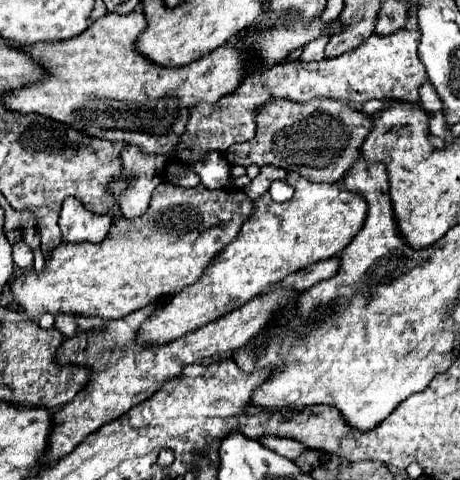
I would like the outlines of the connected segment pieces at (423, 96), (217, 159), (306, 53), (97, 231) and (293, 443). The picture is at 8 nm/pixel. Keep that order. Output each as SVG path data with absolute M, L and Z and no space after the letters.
M428 82L420 88L420 104L430 114L432 112L442 112L442 100L440 100L438 92L434 92L432 84L428 84Z
M206 152L206 156L202 160L198 160L198 164L178 164L178 162L170 162L166 168L166 174L172 176L182 176L186 172L196 172L202 180L202 184L210 190L216 188L226 188L226 184L230 184L230 164L226 162L226 158L220 152Z
M322 36L322 38L318 38L318 40L308 42L308 44L302 48L300 60L302 60L302 62L322 60L322 58L324 58L324 48L326 48L326 44L328 44L328 36Z
M66 198L58 224L62 230L62 238L66 242L80 242L80 240L102 242L110 230L112 218L86 210L78 198Z
M264 436L264 438L260 438L260 442L266 448L270 448L270 450L274 450L274 452L286 456L286 458L292 458L292 460L296 460L298 456L302 456L304 452L310 450L310 448L306 448L306 444L302 444L298 440L282 440L282 438L276 438L276 436Z

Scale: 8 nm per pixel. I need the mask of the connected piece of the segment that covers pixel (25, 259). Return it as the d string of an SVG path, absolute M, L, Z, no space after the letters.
M24 242L14 244L14 252L12 252L12 256L14 256L16 266L20 266L20 268L28 268L28 266L32 266L32 250L30 250Z

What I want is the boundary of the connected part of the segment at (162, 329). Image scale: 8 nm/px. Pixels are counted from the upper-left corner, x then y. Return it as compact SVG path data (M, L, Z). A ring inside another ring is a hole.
M288 172L286 182L296 190L286 202L274 202L270 192L254 200L254 214L242 224L240 234L230 248L224 248L204 270L198 282L178 292L168 306L148 318L138 334L146 344L166 344L196 328L210 324L224 314L244 306L254 296L268 292L286 276L340 254L350 240L360 232L368 204L358 196L340 188L340 184L314 184L296 172Z

